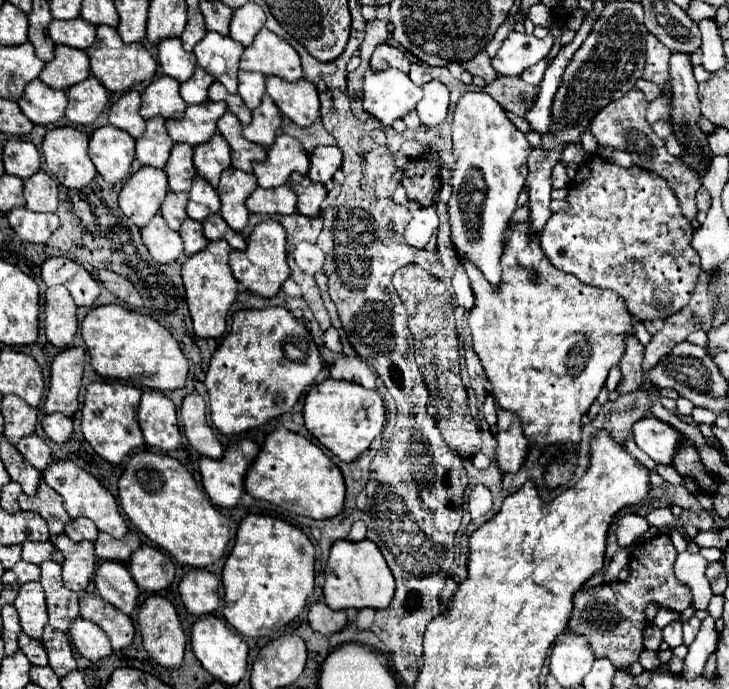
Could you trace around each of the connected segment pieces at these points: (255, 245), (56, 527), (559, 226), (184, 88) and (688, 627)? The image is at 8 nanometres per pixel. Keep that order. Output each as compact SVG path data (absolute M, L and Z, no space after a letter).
M272 218L256 224L256 228L246 240L246 250L230 252L230 268L232 268L234 278L240 284L244 284L248 290L252 290L254 294L264 296L264 298L276 296L282 282L290 276L290 268L286 262L286 232L282 232L282 226Z
M42 478L38 484L38 492L34 496L20 494L18 504L22 510L34 510L42 514L42 518L48 522L50 534L62 534L64 526L70 522L68 512L64 510L64 500L58 492L54 492Z
M588 156L568 186L568 210L552 214L540 236L542 250L554 268L576 276L582 284L606 288L624 298L636 320L666 318L684 308L702 272L698 254L690 248L692 226L684 218L672 188L654 172L638 166L620 168L600 156Z
M196 66L190 80L180 84L180 96L186 104L202 104L208 100L208 86L214 82L214 78L200 66Z
M692 616L690 620L684 620L682 630L684 630L684 646L690 646L700 630L700 620L696 616Z

